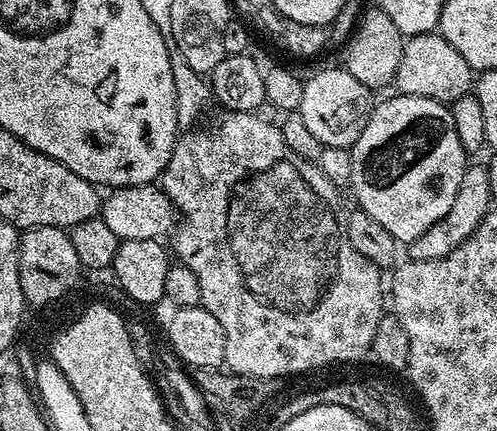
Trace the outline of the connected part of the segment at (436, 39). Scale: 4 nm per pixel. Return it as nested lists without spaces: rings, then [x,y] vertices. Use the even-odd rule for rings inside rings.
[[[441,33],[429,35],[411,35],[402,44],[400,53],[400,69],[396,69],[394,83],[403,95],[428,97],[437,103],[455,103],[460,97],[471,94],[476,82],[474,68],[452,49],[452,45]]]

